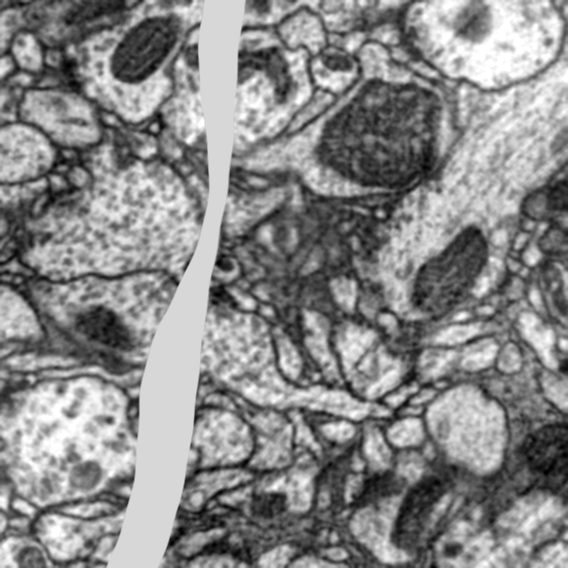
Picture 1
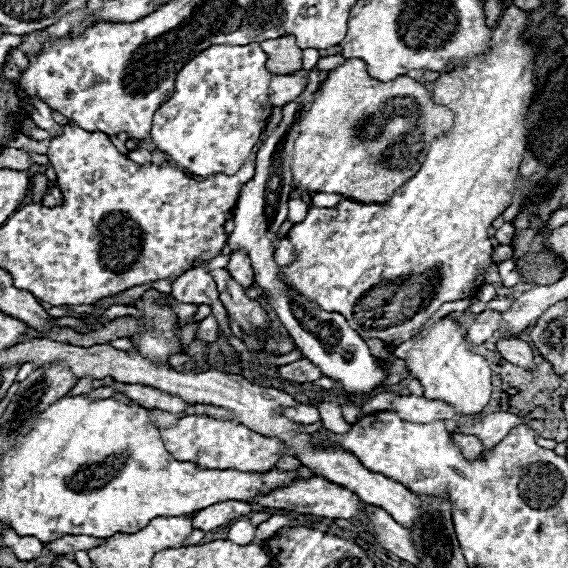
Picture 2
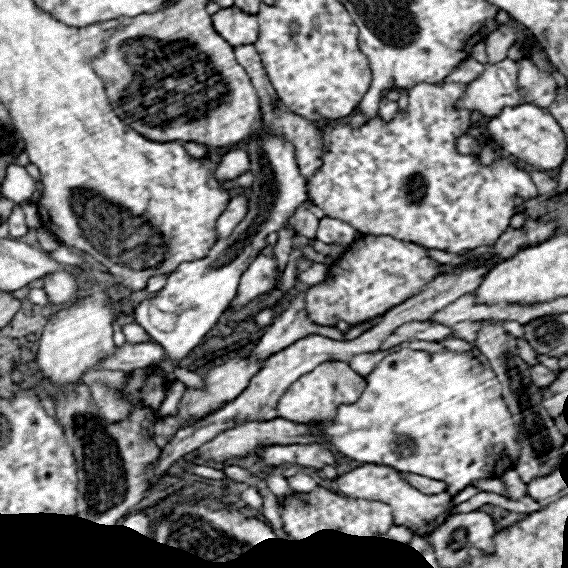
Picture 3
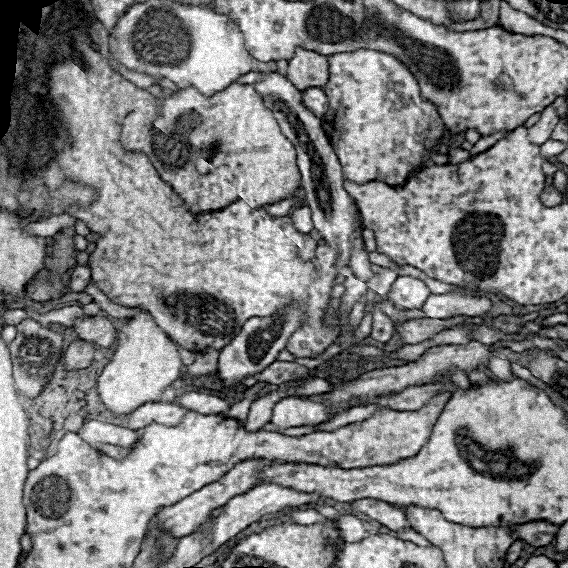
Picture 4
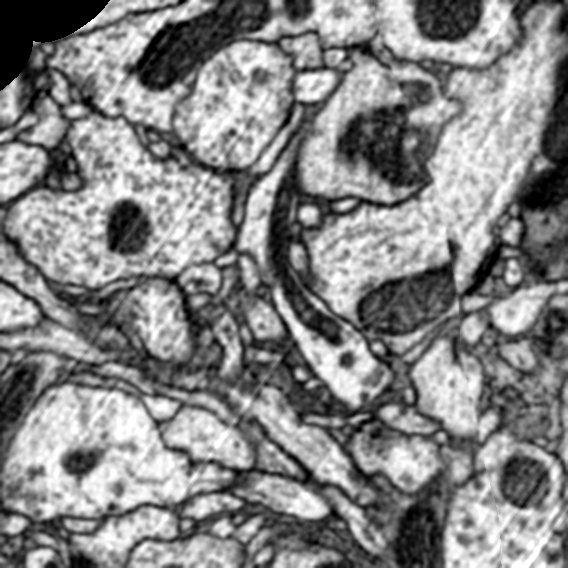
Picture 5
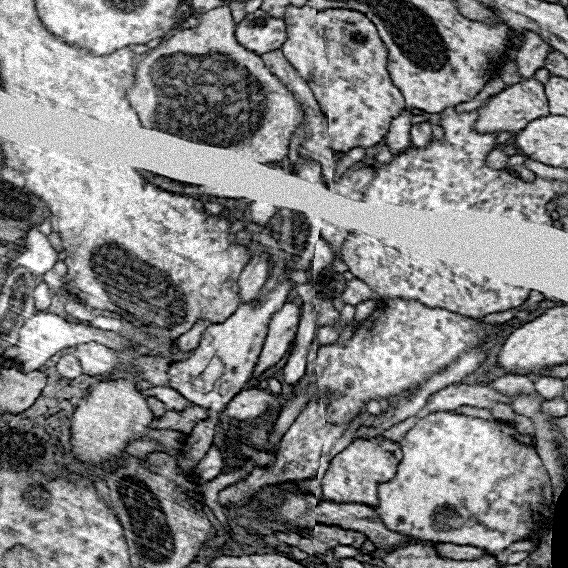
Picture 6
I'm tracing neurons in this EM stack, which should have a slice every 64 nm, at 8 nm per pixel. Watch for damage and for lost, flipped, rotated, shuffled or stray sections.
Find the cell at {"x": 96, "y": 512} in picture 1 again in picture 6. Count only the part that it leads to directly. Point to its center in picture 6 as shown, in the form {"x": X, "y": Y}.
{"x": 447, "y": 551}

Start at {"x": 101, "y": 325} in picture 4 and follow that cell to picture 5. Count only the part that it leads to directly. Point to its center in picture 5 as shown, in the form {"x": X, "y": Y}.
{"x": 470, "y": 332}

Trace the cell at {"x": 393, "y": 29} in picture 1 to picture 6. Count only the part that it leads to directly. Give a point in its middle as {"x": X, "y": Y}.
{"x": 203, "y": 2}

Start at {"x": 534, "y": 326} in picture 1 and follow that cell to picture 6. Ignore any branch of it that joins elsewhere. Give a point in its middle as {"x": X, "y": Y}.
{"x": 43, "y": 335}

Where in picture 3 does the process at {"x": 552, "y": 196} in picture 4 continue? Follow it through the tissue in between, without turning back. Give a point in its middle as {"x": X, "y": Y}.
{"x": 466, "y": 146}

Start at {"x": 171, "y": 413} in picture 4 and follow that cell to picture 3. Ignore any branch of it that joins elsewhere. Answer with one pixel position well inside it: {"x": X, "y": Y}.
{"x": 131, "y": 357}

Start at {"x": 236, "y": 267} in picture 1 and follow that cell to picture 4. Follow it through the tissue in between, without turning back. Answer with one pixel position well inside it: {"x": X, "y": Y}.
{"x": 407, "y": 294}

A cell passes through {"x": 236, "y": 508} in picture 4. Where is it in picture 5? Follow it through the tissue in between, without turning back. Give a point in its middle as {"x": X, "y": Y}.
{"x": 284, "y": 496}

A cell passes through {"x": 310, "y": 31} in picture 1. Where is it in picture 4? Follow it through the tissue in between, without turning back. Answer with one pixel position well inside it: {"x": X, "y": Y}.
{"x": 307, "y": 70}

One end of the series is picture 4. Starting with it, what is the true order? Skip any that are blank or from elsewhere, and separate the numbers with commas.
4, 2, 5, 3, 6, 1

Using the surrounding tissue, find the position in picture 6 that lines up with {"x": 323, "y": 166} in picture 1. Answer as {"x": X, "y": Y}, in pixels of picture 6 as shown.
{"x": 274, "y": 130}

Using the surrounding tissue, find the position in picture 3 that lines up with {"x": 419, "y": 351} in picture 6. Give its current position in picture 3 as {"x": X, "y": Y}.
{"x": 387, "y": 288}

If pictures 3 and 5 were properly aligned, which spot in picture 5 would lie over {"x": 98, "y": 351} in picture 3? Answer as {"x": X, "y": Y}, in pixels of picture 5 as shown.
{"x": 429, "y": 416}

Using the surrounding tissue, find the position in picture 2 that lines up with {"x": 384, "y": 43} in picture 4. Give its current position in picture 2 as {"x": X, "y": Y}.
{"x": 206, "y": 35}

